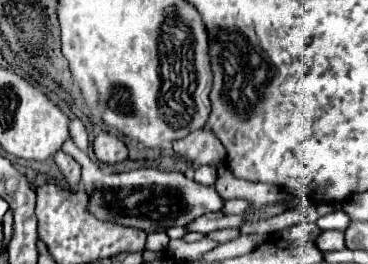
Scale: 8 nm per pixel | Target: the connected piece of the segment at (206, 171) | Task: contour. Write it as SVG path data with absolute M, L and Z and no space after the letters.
M198 166L198 168L194 170L194 180L196 180L198 184L214 184L216 172L214 172L212 166Z

